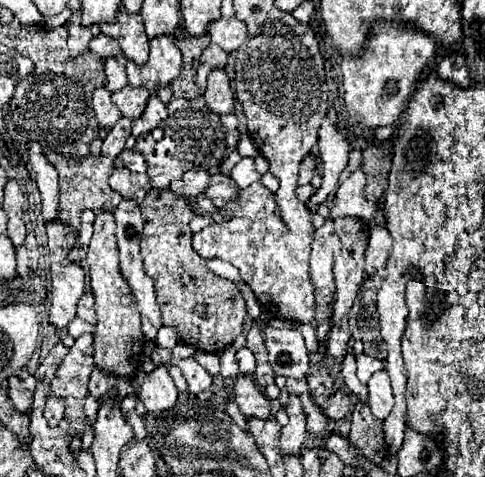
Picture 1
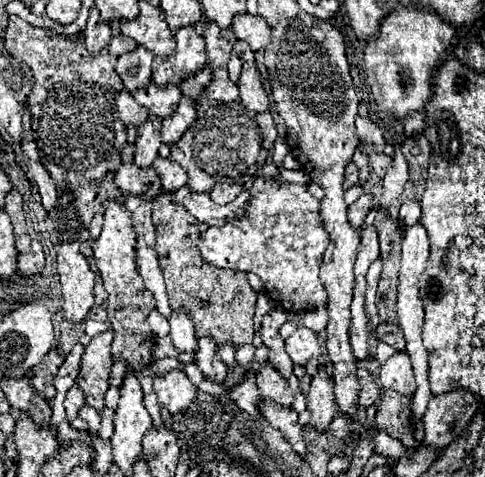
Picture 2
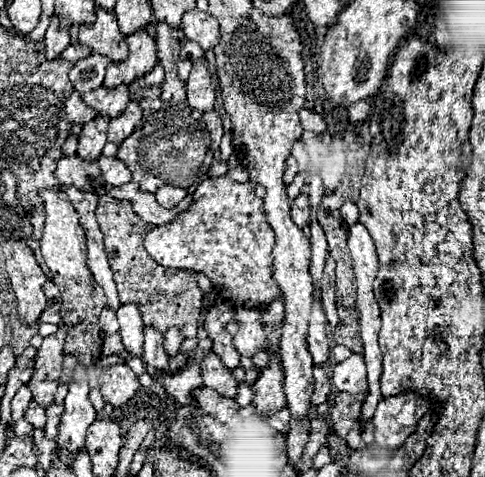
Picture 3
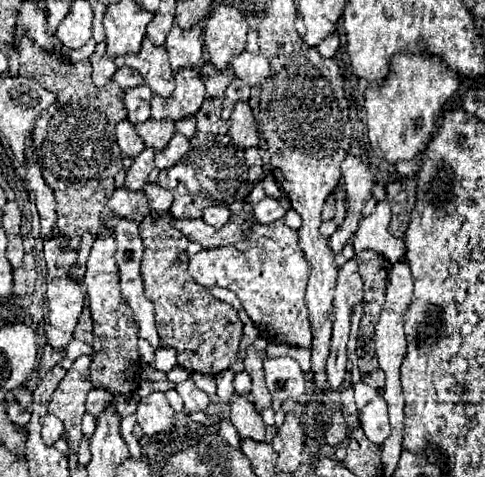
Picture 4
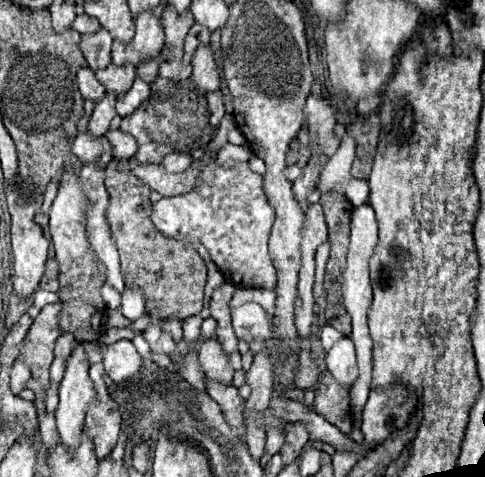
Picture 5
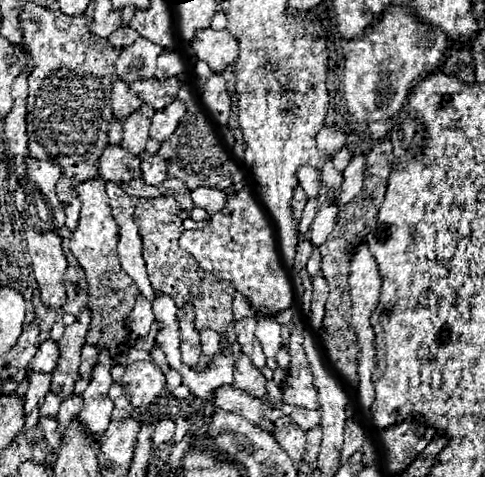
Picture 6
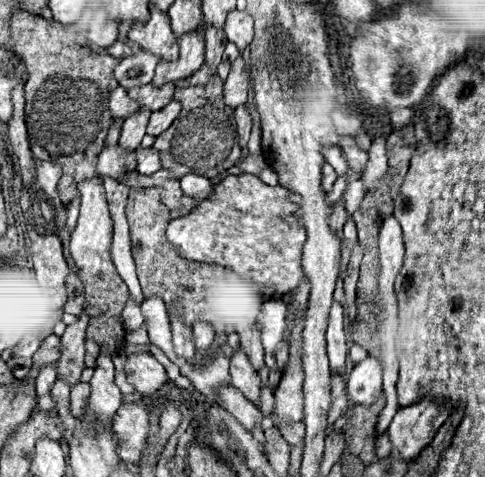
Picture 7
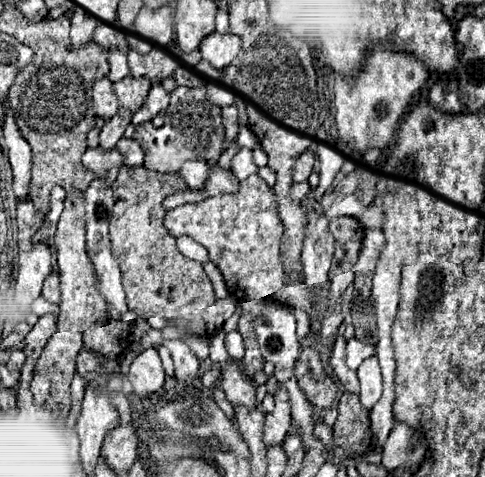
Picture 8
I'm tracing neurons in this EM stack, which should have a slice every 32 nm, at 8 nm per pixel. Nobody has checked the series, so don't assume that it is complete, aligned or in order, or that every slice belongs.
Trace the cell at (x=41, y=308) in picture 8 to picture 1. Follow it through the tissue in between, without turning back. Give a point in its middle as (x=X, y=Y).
(x=78, y=327)

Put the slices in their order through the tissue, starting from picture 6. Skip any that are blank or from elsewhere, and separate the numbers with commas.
6, 7, 3, 2, 5, 4, 1, 8

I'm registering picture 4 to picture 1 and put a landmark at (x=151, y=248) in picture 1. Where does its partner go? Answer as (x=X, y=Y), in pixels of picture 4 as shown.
(x=149, y=271)

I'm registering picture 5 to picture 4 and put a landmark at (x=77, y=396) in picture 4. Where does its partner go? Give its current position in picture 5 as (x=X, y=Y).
(x=44, y=346)

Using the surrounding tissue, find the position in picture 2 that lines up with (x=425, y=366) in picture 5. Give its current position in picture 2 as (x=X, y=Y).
(x=481, y=374)

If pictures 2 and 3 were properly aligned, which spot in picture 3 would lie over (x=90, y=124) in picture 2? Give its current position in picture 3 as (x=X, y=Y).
(x=37, y=122)

